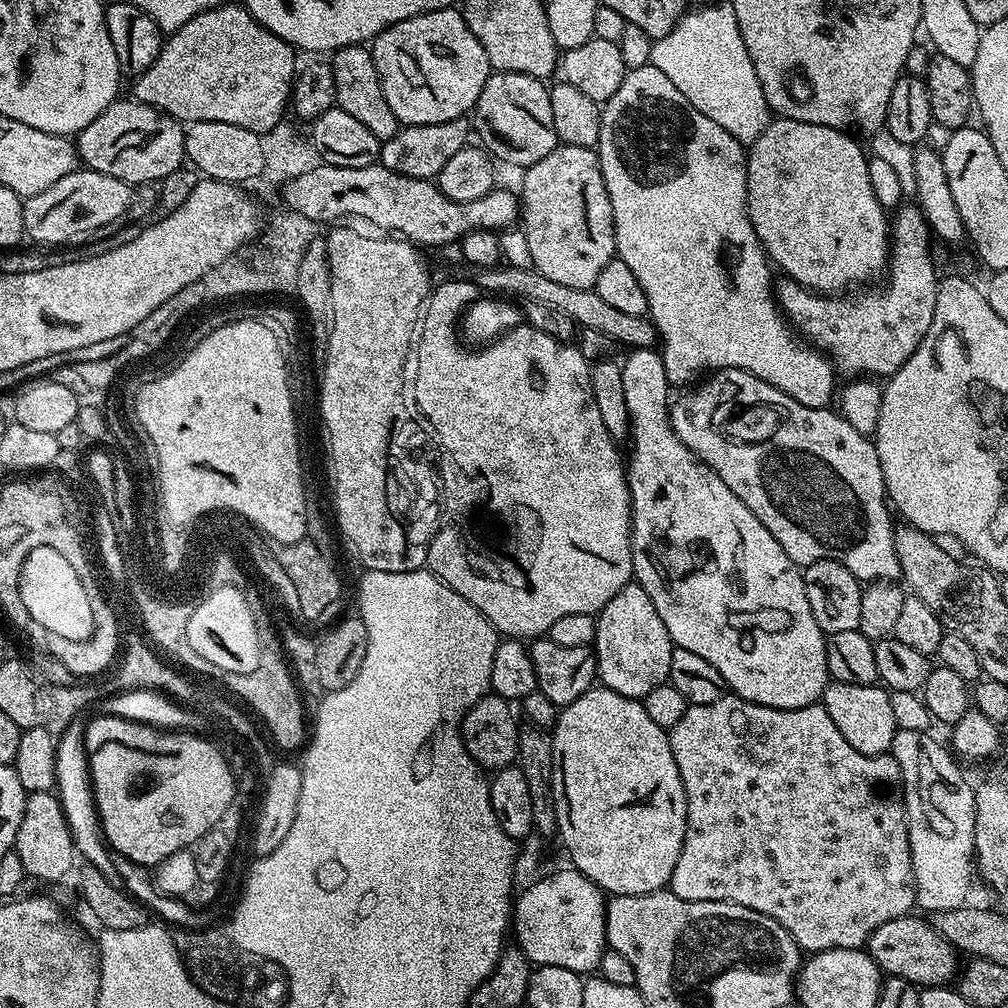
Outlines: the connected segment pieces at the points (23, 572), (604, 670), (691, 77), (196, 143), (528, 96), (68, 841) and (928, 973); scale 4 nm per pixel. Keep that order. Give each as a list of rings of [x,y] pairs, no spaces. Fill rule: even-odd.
[[[50,546],[30,550],[20,570],[20,593],[22,602],[26,602],[26,610],[30,610],[30,618],[59,637],[86,640],[95,630],[88,598],[73,567]]]
[[[629,582],[622,586],[596,616],[594,651],[599,683],[626,698],[643,701],[650,690],[668,683],[673,647],[658,610],[654,610],[650,594],[646,594],[640,584]]]
[[[731,3],[708,4],[705,8],[696,6],[685,12],[681,20],[672,27],[670,34],[653,43],[650,63],[658,70],[662,70],[662,74],[666,74],[666,78],[670,78],[670,82],[674,82],[678,90],[682,90],[686,102],[690,102],[690,106],[694,106],[698,114],[706,114],[710,122],[718,122],[722,130],[729,132],[741,144],[751,145],[770,123],[766,94],[762,94],[758,74],[754,74],[754,62],[750,62],[750,54],[746,54],[746,42],[742,42],[738,18],[734,18]]]
[[[194,122],[184,129],[184,154],[201,177],[240,186],[245,183],[243,180],[252,180],[263,173],[260,137],[261,133],[230,126],[230,122]]]
[[[493,71],[486,86],[482,86],[482,94],[478,94],[478,102],[470,120],[475,135],[476,132],[480,135],[479,143],[501,165],[513,164],[517,170],[523,170],[534,162],[542,162],[542,158],[546,158],[546,154],[558,146],[548,89],[545,81],[532,76],[498,71]]]
[[[55,791],[51,792],[29,792],[24,797],[24,809],[22,810],[22,822],[18,826],[16,843],[14,850],[18,858],[22,858],[25,877],[36,880],[60,880],[72,868],[72,863],[77,863],[78,853],[72,835],[70,826],[66,822],[66,814],[60,805],[60,797]]]
[[[916,914],[899,916],[890,922],[882,922],[874,934],[870,934],[866,951],[872,961],[888,976],[901,976],[917,986],[944,986],[957,975],[957,949],[936,933],[927,919],[919,920]]]

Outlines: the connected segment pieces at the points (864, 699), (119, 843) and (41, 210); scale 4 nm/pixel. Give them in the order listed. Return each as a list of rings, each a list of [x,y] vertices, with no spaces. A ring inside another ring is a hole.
[[[832,682],[824,689],[822,697],[824,709],[830,714],[834,726],[838,726],[842,738],[858,750],[858,754],[882,756],[892,751],[897,726],[894,710],[890,707],[889,689],[876,684],[851,685],[850,682]]]
[[[98,716],[97,720],[87,721],[84,742],[104,839],[113,853],[120,855],[121,852],[126,859],[133,860],[133,865],[163,860],[168,850],[188,845],[194,834],[211,823],[221,809],[221,802],[237,791],[237,777],[224,760],[221,749],[213,741],[204,741],[200,734],[191,736],[193,733],[188,730],[152,727],[118,716]]]
[[[77,170],[58,178],[54,186],[46,186],[42,194],[24,200],[24,231],[27,239],[37,240],[40,246],[64,246],[83,232],[96,232],[107,224],[115,225],[123,217],[133,189],[110,174]]]

